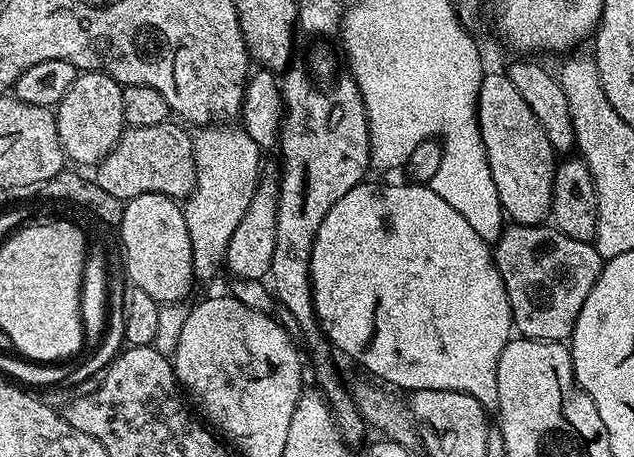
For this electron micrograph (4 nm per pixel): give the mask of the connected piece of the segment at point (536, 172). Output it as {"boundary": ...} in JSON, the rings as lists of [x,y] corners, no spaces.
{"boundary":[[[504,73],[483,74],[478,94],[478,124],[488,169],[492,169],[492,181],[496,181],[496,193],[505,218],[529,227],[545,224],[552,205],[556,152],[548,137],[544,137],[540,121],[536,121],[524,97],[520,97]]]}

